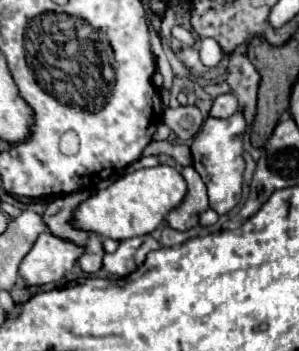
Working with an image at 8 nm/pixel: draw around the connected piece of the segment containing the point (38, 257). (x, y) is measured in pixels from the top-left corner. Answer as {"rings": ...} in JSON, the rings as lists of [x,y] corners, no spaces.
{"rings":[[[50,232],[38,236],[32,250],[24,256],[18,276],[24,286],[42,286],[58,282],[80,258],[80,248],[66,240],[56,240]]]}

